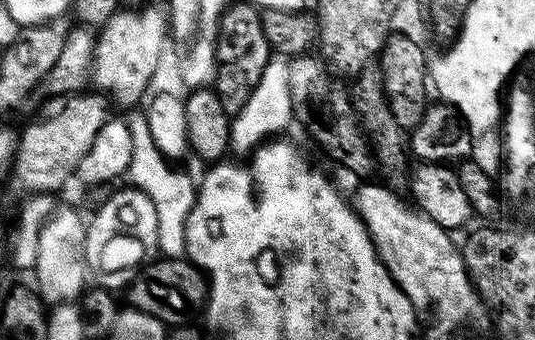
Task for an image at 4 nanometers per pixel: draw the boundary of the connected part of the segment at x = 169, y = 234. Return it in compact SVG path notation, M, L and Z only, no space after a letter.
M138 115L129 120L134 139L134 151L129 172L135 184L149 194L157 207L157 239L159 252L167 257L182 257L188 247L188 220L190 209L197 197L197 184L184 171L168 169L164 156L155 147L145 116Z

